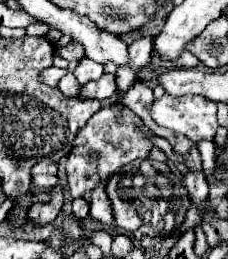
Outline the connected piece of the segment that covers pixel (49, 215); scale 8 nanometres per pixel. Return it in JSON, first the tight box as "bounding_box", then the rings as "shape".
{"bounding_box":[28,185,64,227],"shape":[[[58,185],[56,189],[48,191],[48,193],[50,193],[50,197],[52,197],[50,203],[46,203],[46,205],[36,203],[36,205],[32,205],[32,207],[28,209],[28,219],[30,219],[34,225],[40,225],[40,227],[42,227],[42,225],[52,223],[52,221],[58,217],[62,205],[64,205],[64,197],[62,197],[62,187],[60,187],[60,185]]]}

